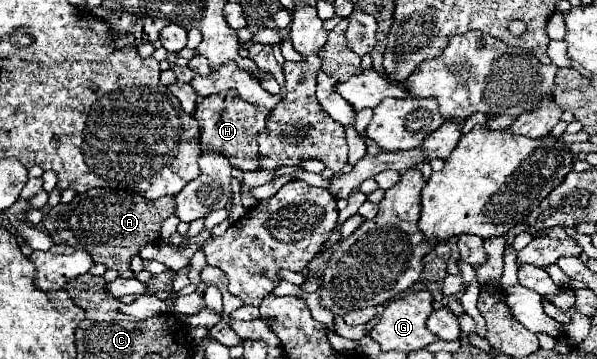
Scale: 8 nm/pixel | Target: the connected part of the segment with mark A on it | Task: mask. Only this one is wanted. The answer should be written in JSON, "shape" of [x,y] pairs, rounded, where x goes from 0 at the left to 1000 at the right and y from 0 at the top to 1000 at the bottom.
{"shape":[[[152,524],[139,540],[126,540],[116,568],[95,568],[72,607],[72,635],[89,657],[92,680],[116,680],[122,691],[146,696],[156,730],[176,735],[183,752],[206,763],[219,719],[236,702],[240,685],[266,674],[270,618],[293,585],[293,552],[246,557],[223,529]]]}

